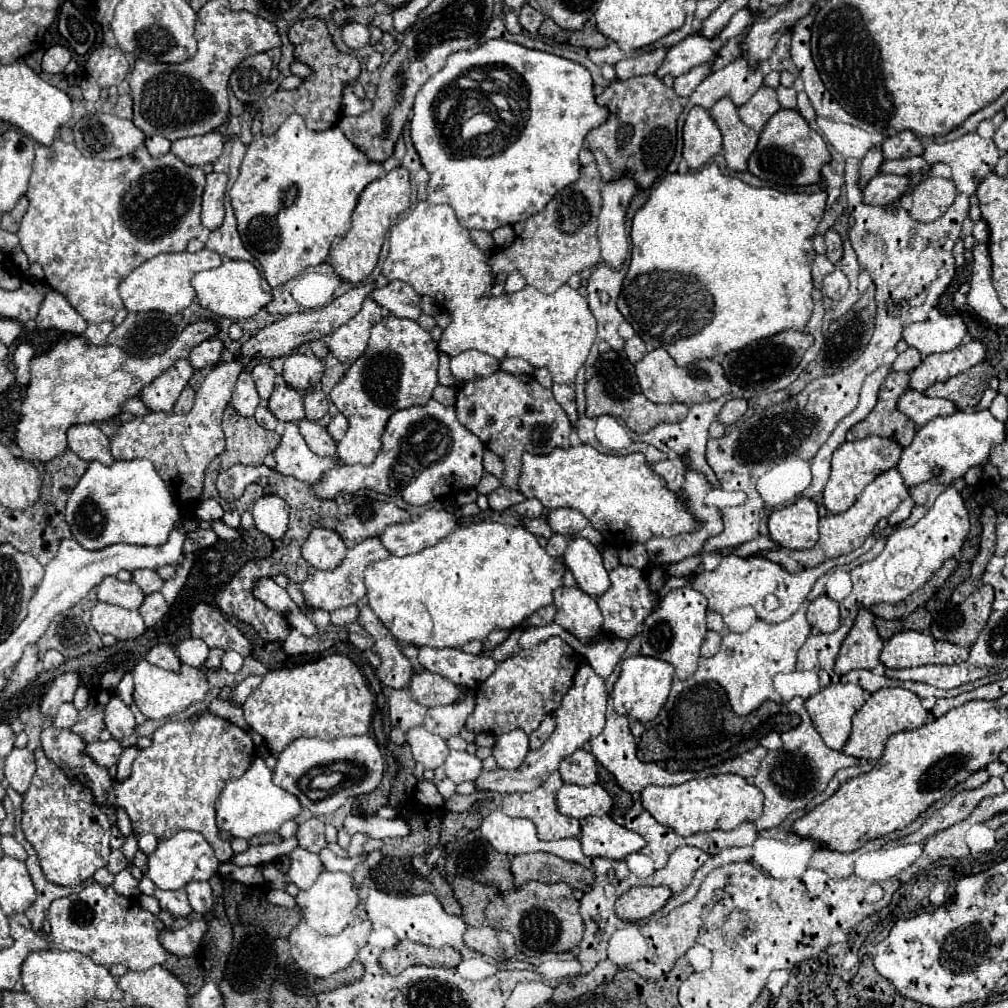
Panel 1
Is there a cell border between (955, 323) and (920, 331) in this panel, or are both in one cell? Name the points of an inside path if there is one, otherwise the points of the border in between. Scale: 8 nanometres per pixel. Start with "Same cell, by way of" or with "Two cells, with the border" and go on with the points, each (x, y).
Same cell, by way of (958, 326), (947, 330)

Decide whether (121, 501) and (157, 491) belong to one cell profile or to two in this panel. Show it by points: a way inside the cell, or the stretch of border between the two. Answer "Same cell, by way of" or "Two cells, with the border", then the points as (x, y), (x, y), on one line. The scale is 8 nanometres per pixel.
Same cell, by way of (140, 499)

